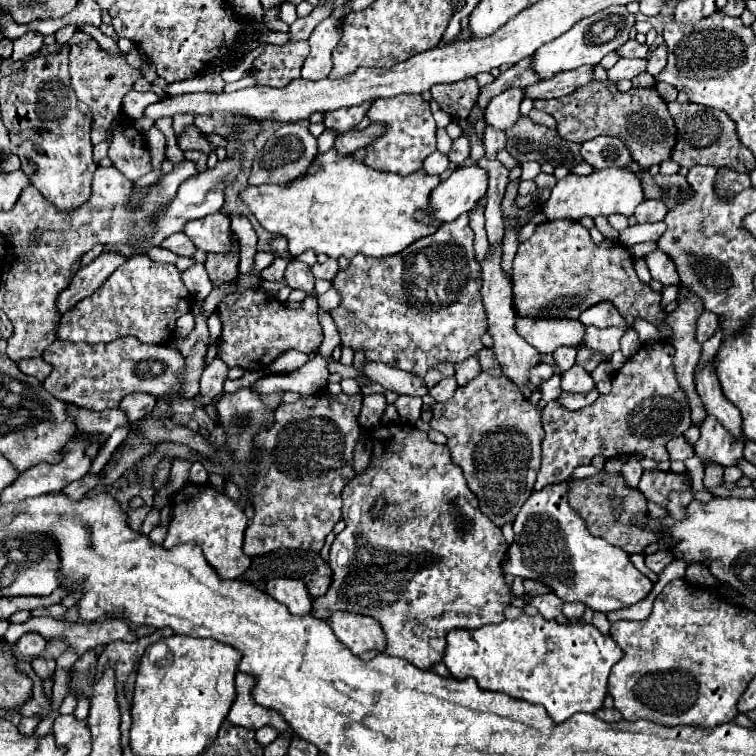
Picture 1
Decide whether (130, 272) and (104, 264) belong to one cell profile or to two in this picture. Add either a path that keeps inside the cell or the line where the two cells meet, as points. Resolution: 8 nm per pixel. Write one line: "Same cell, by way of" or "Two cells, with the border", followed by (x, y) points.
Two cells, with the border (61, 314), (65, 314), (80, 300), (96, 292), (110, 277), (110, 274), (116, 268), (124, 265), (127, 259)

